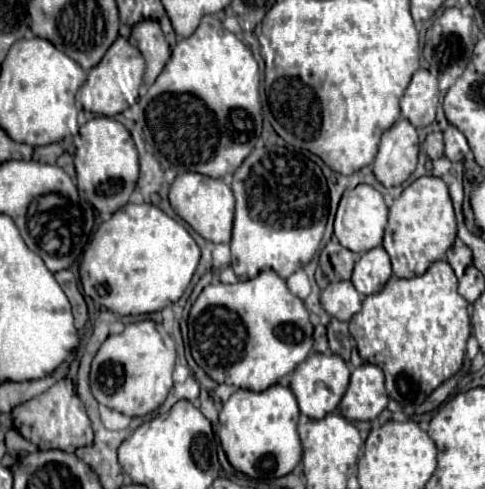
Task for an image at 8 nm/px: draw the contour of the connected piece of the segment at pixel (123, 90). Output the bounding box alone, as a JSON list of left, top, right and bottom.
[76,37,144,117]

